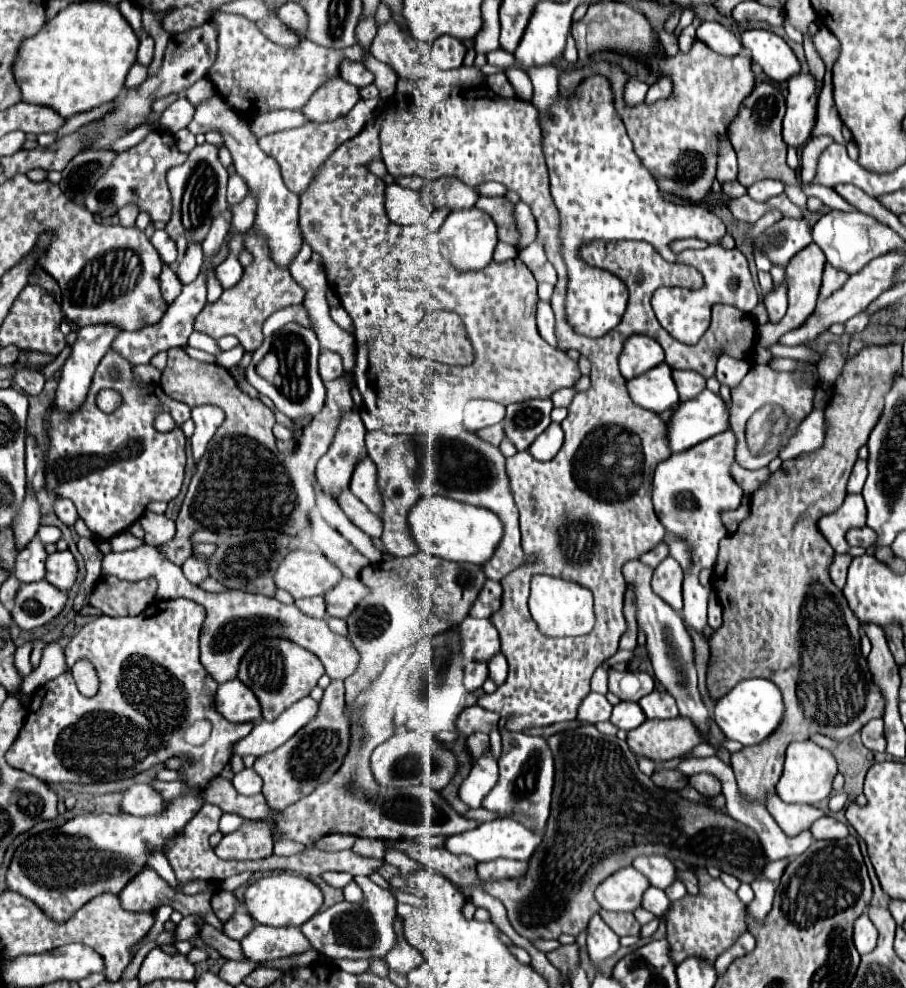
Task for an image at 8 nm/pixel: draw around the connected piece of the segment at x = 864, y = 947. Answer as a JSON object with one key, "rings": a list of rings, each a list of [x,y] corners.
{"rings":[[[861,914],[857,918],[855,924],[855,932],[853,932],[853,940],[855,940],[855,948],[859,950],[859,954],[869,954],[875,950],[877,946],[877,928],[873,926],[873,922],[869,920],[867,914]]]}

